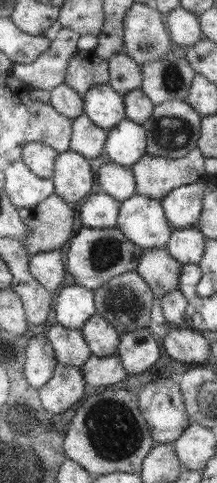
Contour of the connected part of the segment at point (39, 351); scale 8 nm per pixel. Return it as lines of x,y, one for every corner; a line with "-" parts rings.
34,336
30,340
25,362
27,381
37,389
41,389
52,380
59,360
50,339
46,336

